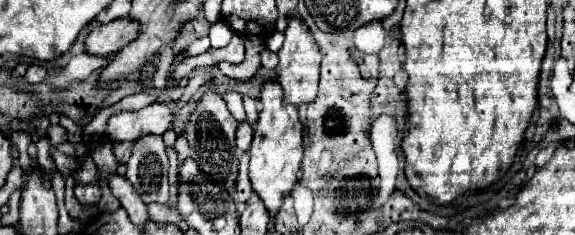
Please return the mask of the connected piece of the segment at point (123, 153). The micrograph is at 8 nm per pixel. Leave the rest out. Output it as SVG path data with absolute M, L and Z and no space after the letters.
M127 141L127 143L117 143L117 145L113 145L113 153L115 153L115 157L117 157L119 163L127 163L127 161L129 161L133 143L135 143L135 141Z

